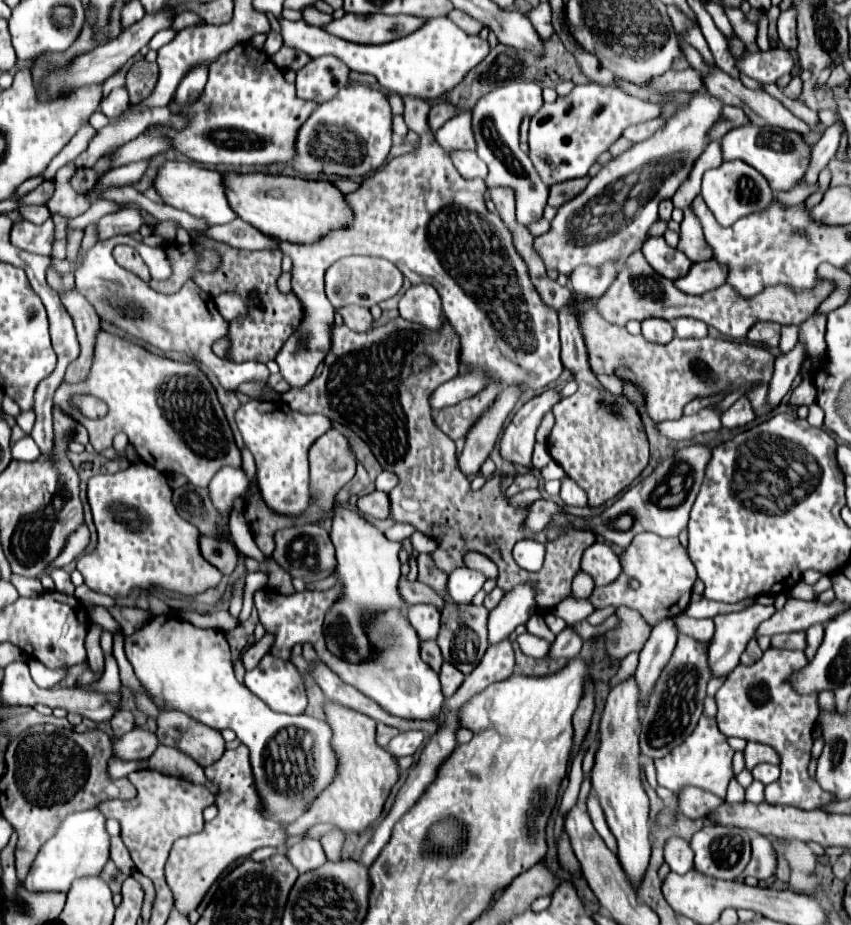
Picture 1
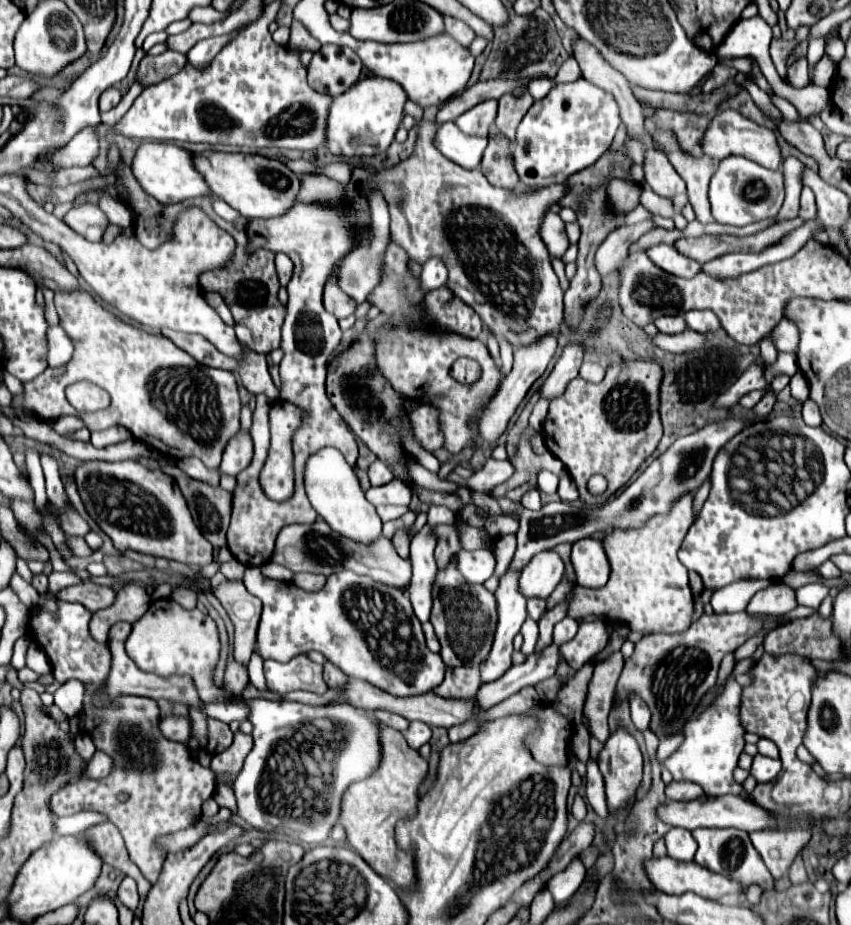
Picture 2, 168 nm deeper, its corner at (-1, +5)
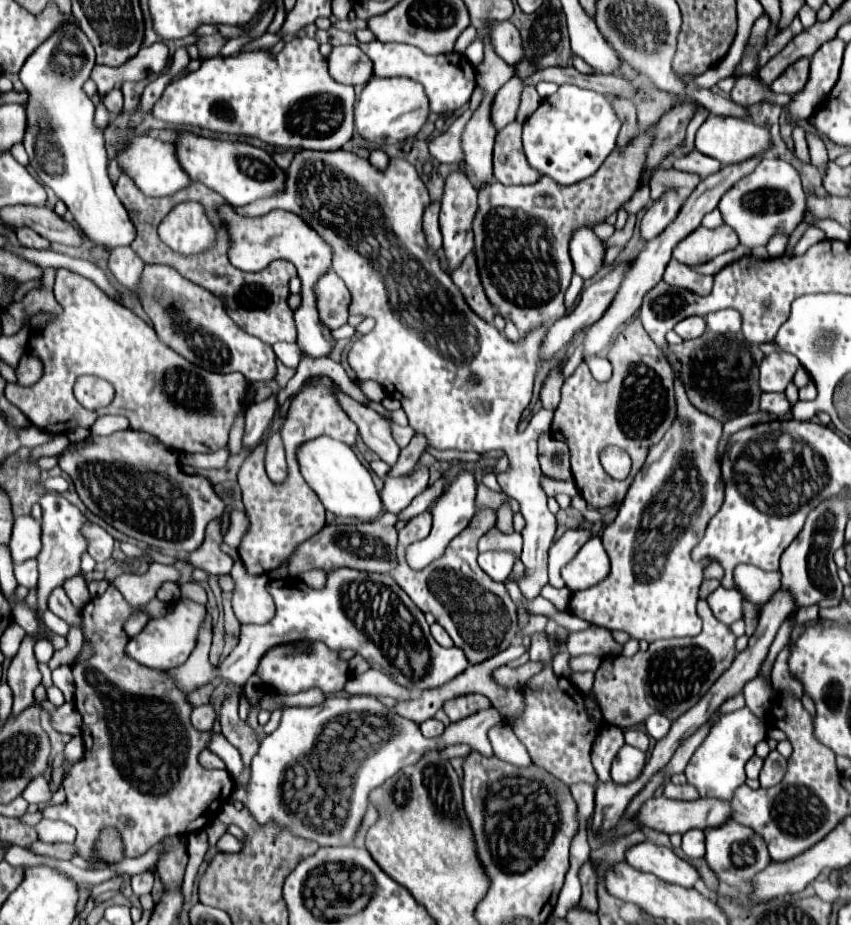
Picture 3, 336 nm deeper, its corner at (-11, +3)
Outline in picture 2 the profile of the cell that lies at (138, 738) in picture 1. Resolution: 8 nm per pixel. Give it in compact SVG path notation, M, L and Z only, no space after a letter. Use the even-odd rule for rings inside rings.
M166 717L160 721L160 731L164 733L164 737L172 739L172 741L182 741L186 743L190 739L190 719L188 717Z

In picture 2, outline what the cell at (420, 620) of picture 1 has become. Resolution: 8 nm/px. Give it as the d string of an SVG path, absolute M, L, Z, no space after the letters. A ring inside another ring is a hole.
M424 525L410 543L410 563L412 563L412 579L410 579L410 601L414 613L420 623L426 623L432 609L432 585L434 575L438 571L434 561L436 535L432 525Z

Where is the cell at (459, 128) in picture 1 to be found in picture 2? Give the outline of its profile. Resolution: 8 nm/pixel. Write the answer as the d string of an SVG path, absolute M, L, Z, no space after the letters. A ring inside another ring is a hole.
M496 99L482 101L476 107L472 107L470 111L462 113L454 123L468 135L488 137L492 125L494 125L494 119L496 119L496 109L498 109Z

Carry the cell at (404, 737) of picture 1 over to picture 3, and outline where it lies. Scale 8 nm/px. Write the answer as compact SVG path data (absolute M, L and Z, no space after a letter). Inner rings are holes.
M428 719L420 725L420 731L424 737L440 737L444 733L444 725L438 719Z

